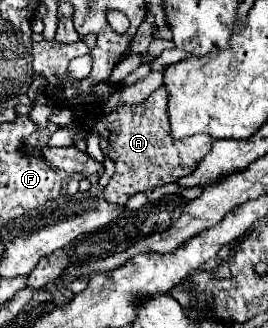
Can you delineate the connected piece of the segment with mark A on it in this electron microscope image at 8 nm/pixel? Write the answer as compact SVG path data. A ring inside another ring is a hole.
M161 87L141 105L125 105L109 115L103 115L101 105L95 101L87 99L87 103L83 103L87 115L79 121L79 125L85 125L89 131L101 133L101 151L105 153L105 157L111 157L115 161L115 175L109 179L109 187L105 187L105 197L111 203L127 203L127 199L139 191L147 191L151 187L179 181L181 177L191 175L199 161L211 151L213 139L205 134L183 139L169 137L165 93L165 87ZM91 121L103 121L103 125L89 125Z

